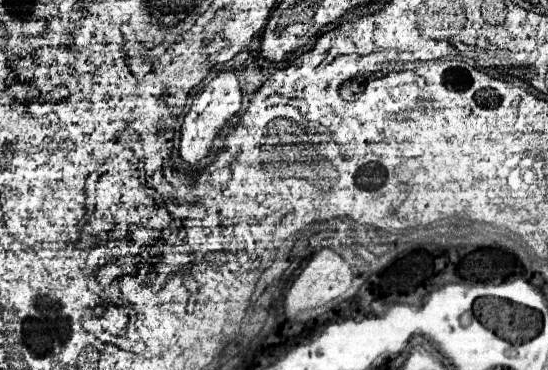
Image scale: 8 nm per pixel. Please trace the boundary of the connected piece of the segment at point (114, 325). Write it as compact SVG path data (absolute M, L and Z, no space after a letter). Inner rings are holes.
M105 304L105 310L97 310L97 316L101 316L103 328L109 330L113 336L121 334L121 330L127 326L127 314L115 304Z

